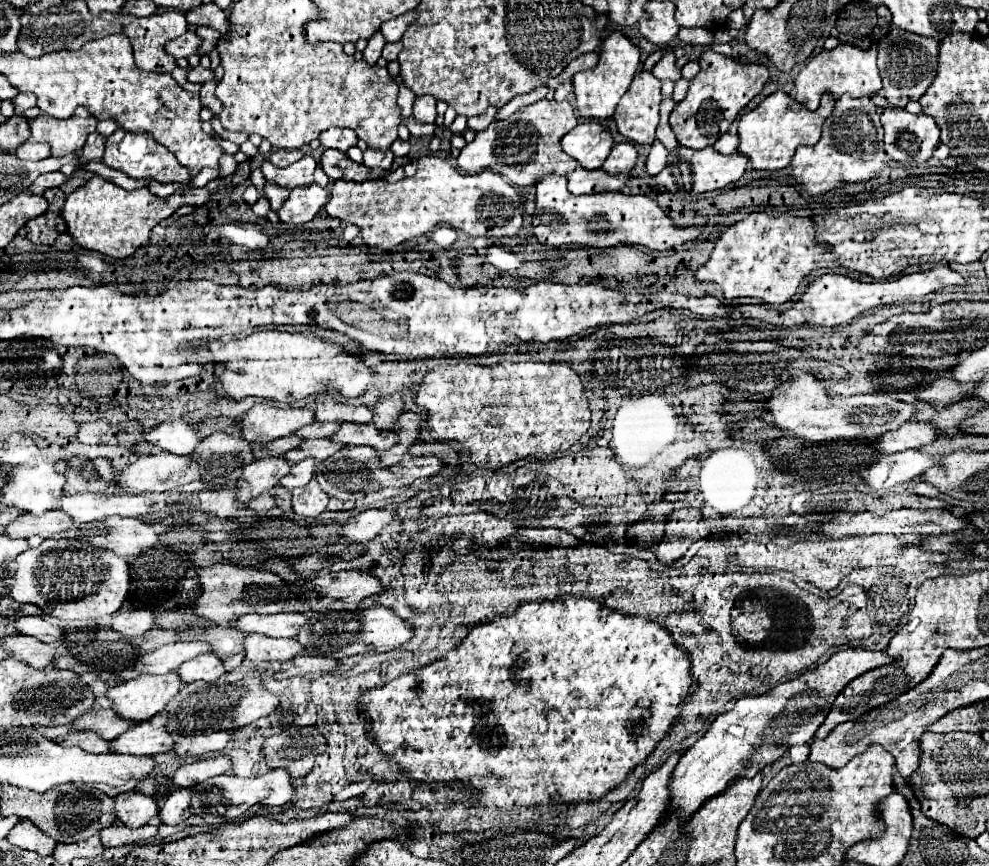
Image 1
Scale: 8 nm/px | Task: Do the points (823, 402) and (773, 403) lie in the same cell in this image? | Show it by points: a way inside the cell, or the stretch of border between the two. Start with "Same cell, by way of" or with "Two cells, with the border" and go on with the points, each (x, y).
Same cell, by way of (798, 405)

